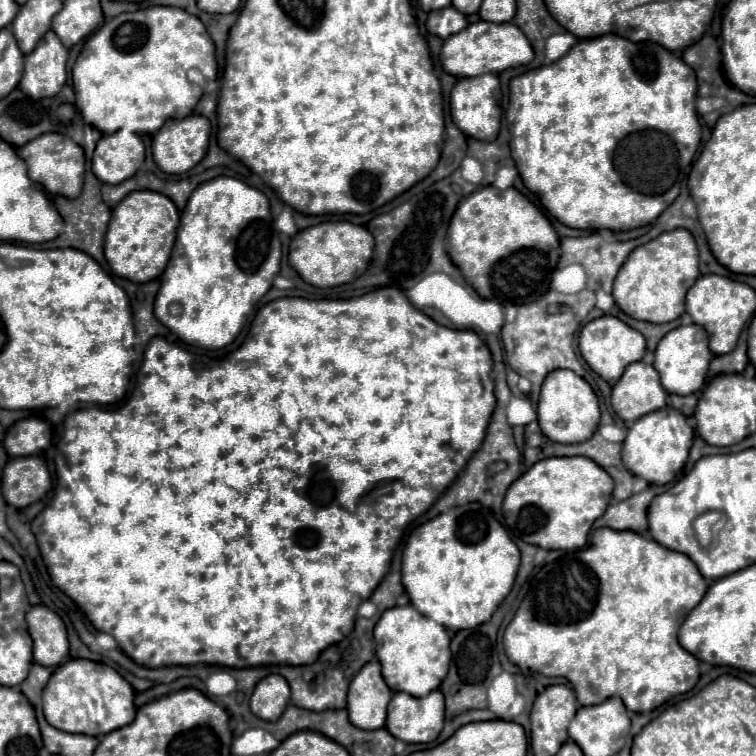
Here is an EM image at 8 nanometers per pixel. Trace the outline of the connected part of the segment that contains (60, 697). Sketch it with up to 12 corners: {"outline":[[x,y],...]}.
{"outline":[[72,658],[42,692],[48,724],[108,734],[136,716],[110,666]]}

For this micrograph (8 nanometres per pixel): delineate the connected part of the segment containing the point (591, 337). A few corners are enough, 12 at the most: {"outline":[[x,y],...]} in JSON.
{"outline":[[614,316],[588,322],[580,354],[606,382],[642,360],[646,340]]}

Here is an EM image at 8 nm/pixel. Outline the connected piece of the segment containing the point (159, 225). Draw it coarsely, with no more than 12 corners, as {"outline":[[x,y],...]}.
{"outline":[[130,192],[104,238],[112,272],[158,278],[180,212],[168,196]]}

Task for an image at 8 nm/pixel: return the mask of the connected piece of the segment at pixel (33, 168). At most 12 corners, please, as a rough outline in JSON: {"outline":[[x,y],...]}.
{"outline":[[62,134],[18,148],[28,176],[50,194],[76,198],[84,150]]}

